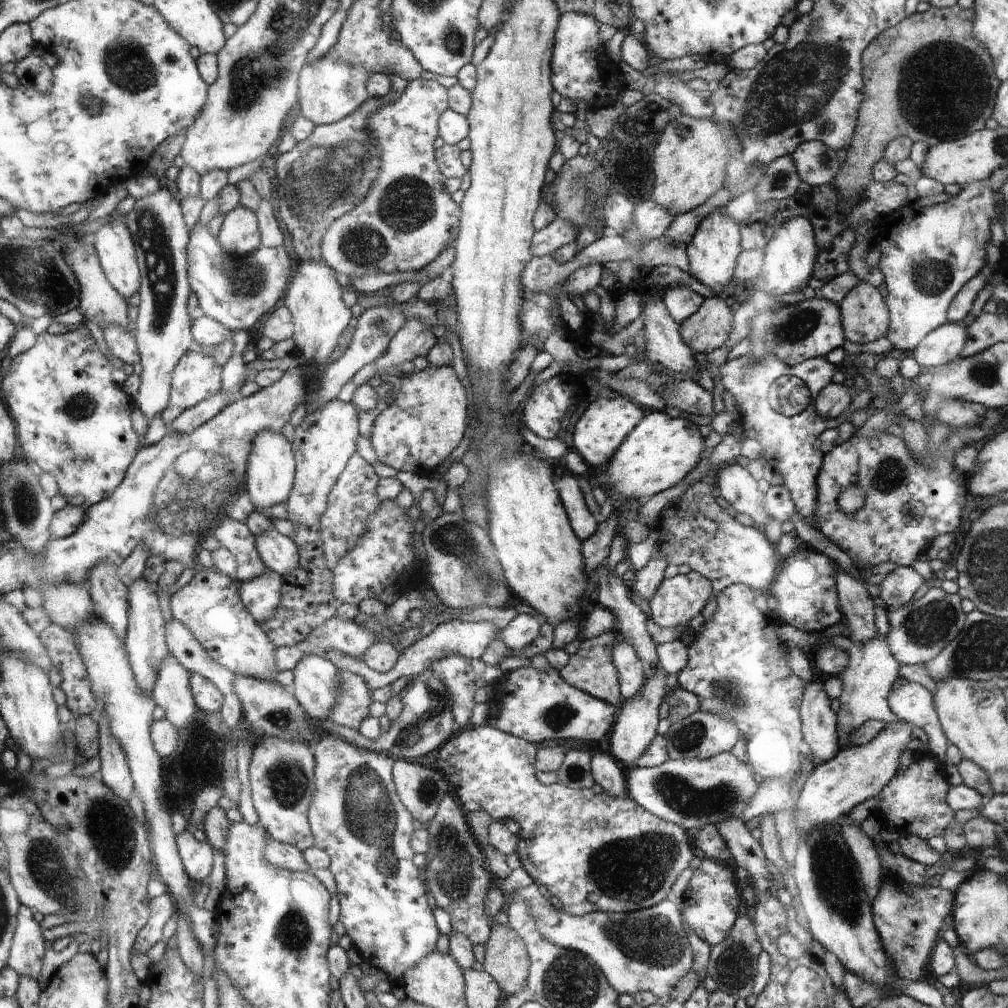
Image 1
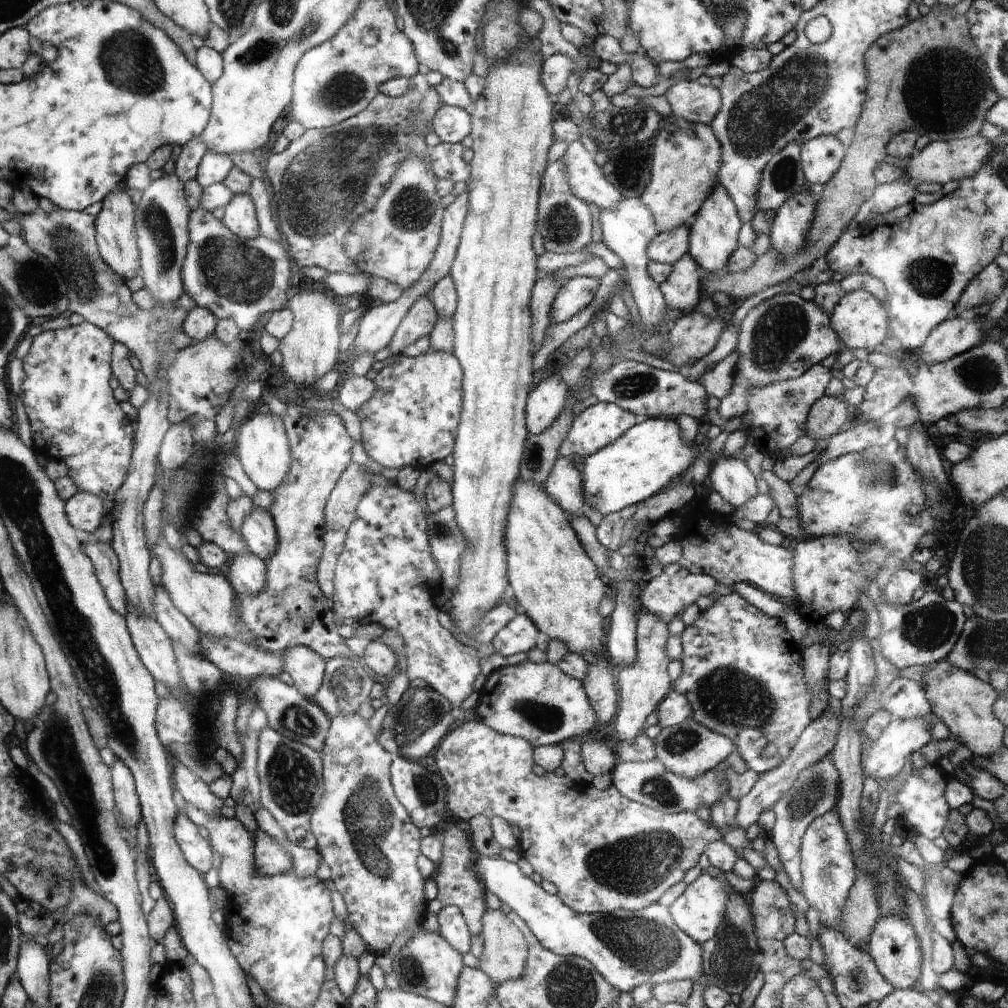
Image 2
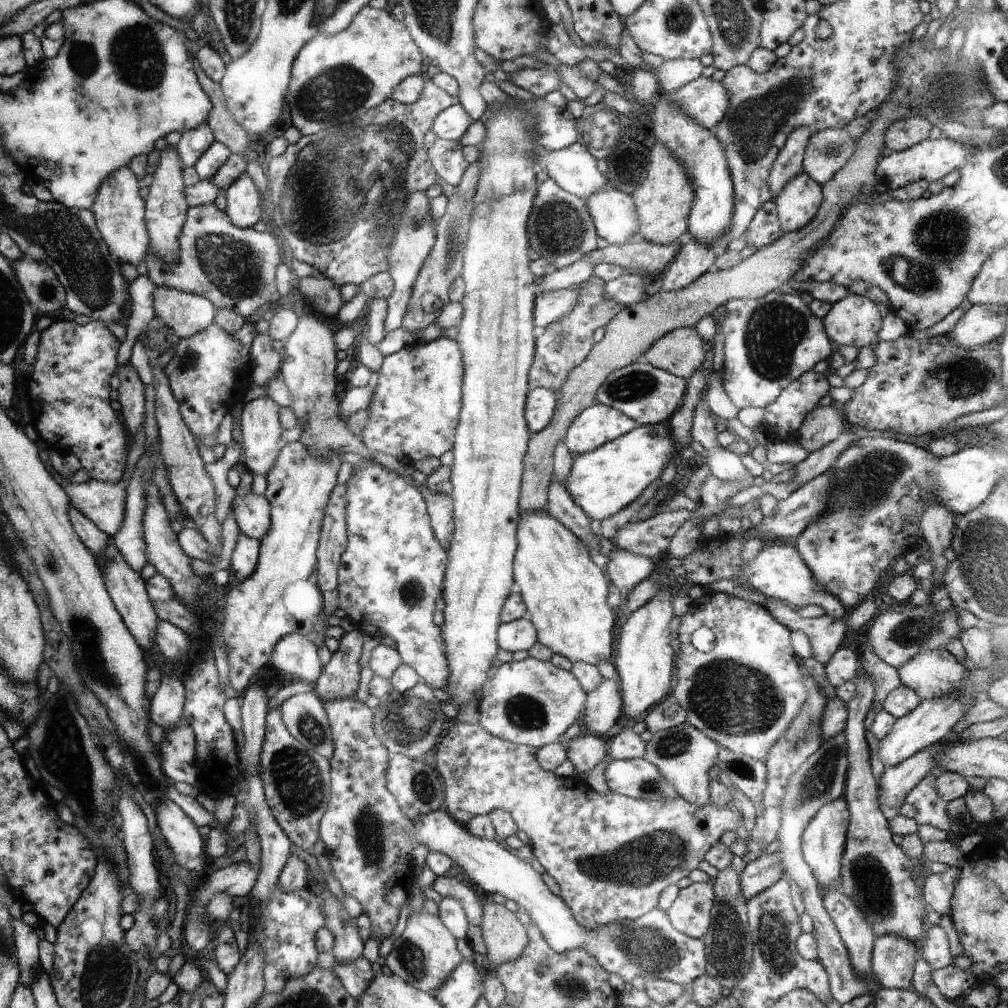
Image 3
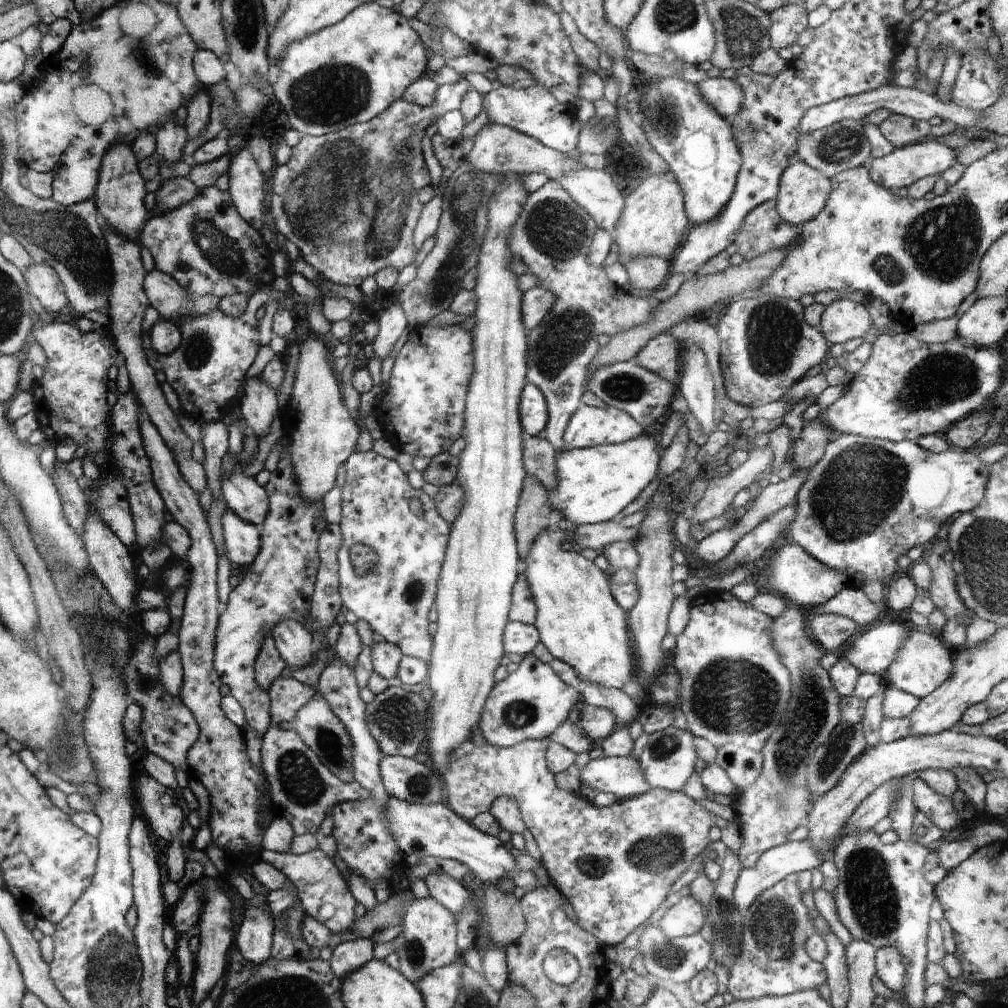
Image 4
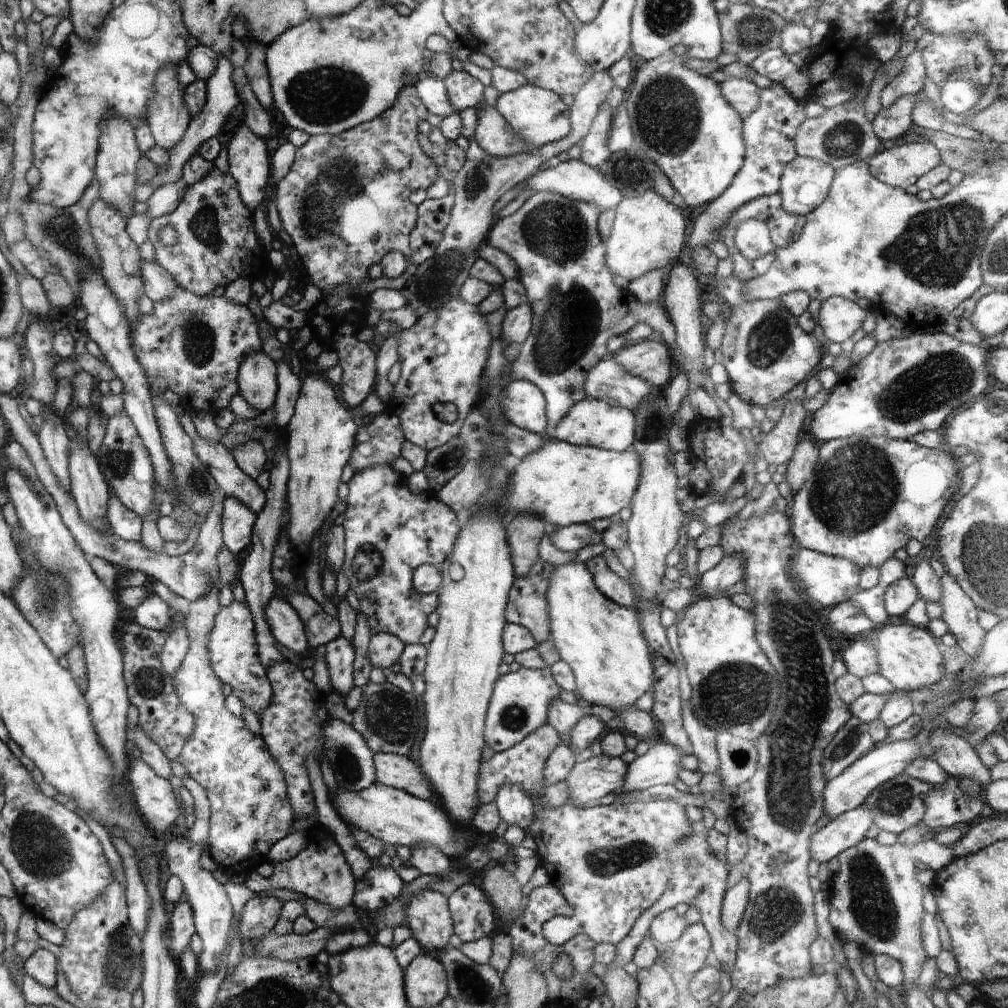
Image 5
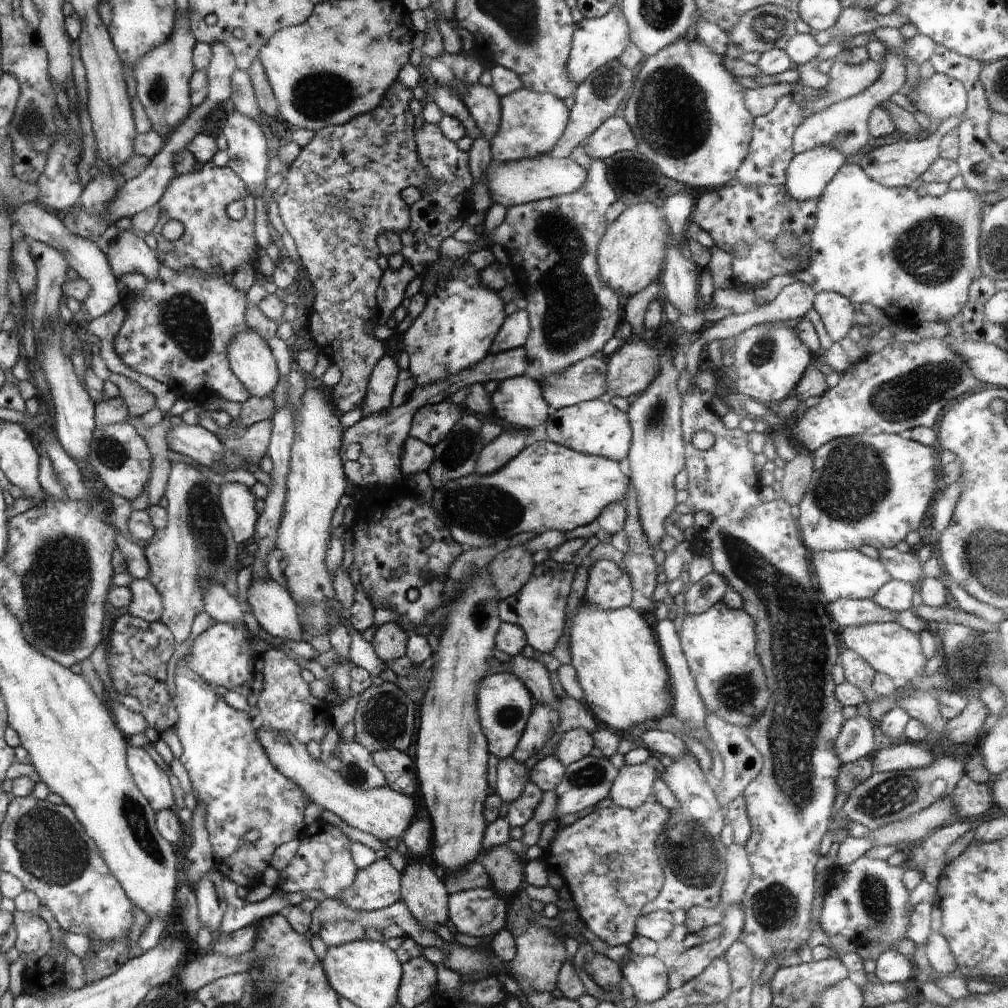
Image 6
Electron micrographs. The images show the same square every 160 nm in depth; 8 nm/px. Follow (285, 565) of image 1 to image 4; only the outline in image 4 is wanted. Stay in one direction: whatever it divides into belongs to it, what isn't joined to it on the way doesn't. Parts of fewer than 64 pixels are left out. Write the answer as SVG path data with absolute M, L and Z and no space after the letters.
M240 470L224 475L221 480L221 491L227 509L234 512L240 520L260 527L269 512L269 499L265 488L254 477L246 476Z

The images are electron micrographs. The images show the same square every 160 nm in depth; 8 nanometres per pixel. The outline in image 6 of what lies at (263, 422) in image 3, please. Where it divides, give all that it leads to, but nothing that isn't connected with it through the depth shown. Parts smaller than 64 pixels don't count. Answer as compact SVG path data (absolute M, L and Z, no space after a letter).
M248 328L234 336L229 364L234 364L234 372L238 372L238 380L250 396L264 398L274 394L279 382L278 368L267 342L254 330Z

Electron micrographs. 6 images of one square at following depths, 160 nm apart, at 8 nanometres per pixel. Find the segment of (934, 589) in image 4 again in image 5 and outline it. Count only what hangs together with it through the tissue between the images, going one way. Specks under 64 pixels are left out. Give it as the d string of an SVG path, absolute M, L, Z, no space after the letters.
M947 573L937 579L937 594L942 608L941 619L956 638L956 646L967 655L976 656L985 631L978 623L978 610L974 602Z

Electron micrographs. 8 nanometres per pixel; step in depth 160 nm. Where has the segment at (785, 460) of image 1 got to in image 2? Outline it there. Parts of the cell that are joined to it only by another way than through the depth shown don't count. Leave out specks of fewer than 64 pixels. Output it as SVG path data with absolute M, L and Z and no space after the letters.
M814 364L798 378L774 382L762 388L750 388L746 418L749 438L764 454L773 457L792 457L790 446L806 435L806 424L812 404L825 396L832 379L831 369L822 364Z

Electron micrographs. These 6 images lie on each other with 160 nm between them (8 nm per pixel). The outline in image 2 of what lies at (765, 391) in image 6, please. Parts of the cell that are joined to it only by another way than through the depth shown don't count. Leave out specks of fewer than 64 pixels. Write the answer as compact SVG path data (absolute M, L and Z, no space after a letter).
M794 293L775 295L760 302L739 326L734 386L718 406L718 416L727 421L747 412L750 388L798 378L814 364L821 364L828 356L838 355L843 350L843 344L832 328L830 314L816 306L816 302L803 300Z

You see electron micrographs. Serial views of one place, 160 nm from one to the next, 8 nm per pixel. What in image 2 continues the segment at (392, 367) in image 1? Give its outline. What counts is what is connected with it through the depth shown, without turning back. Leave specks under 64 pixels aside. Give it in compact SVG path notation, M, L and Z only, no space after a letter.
M430 293L418 298L394 332L392 341L388 346L390 354L403 354L406 347L425 336L430 336L437 324L437 318L436 310L430 302Z

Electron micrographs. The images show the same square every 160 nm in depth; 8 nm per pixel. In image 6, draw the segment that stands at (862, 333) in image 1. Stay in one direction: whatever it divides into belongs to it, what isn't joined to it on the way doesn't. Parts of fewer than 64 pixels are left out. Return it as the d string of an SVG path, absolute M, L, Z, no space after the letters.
M820 292L815 296L814 310L820 315L826 332L832 341L841 341L861 320L859 310L840 294Z

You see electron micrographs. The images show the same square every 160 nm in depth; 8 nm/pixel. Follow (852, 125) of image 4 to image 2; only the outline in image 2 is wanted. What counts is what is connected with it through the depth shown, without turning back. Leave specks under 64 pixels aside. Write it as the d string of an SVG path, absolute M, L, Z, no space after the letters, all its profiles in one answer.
M822 136L800 146L800 168L810 184L826 185L841 168L847 150L837 138Z

